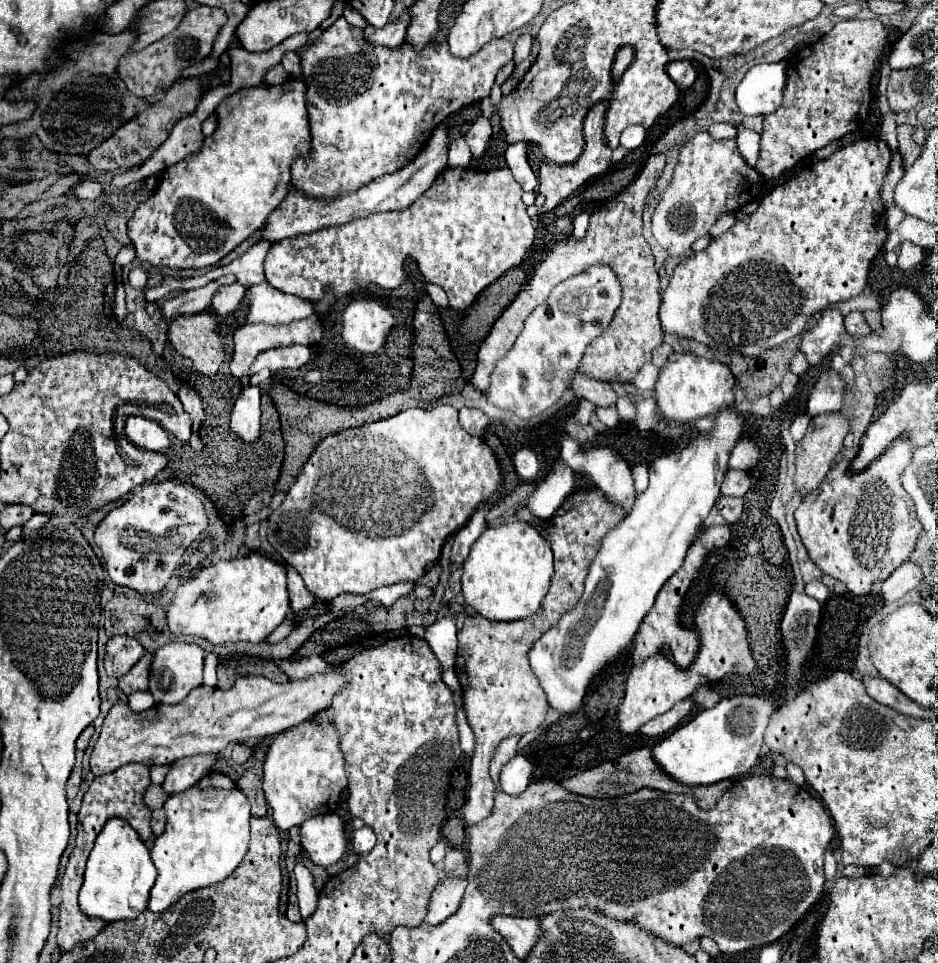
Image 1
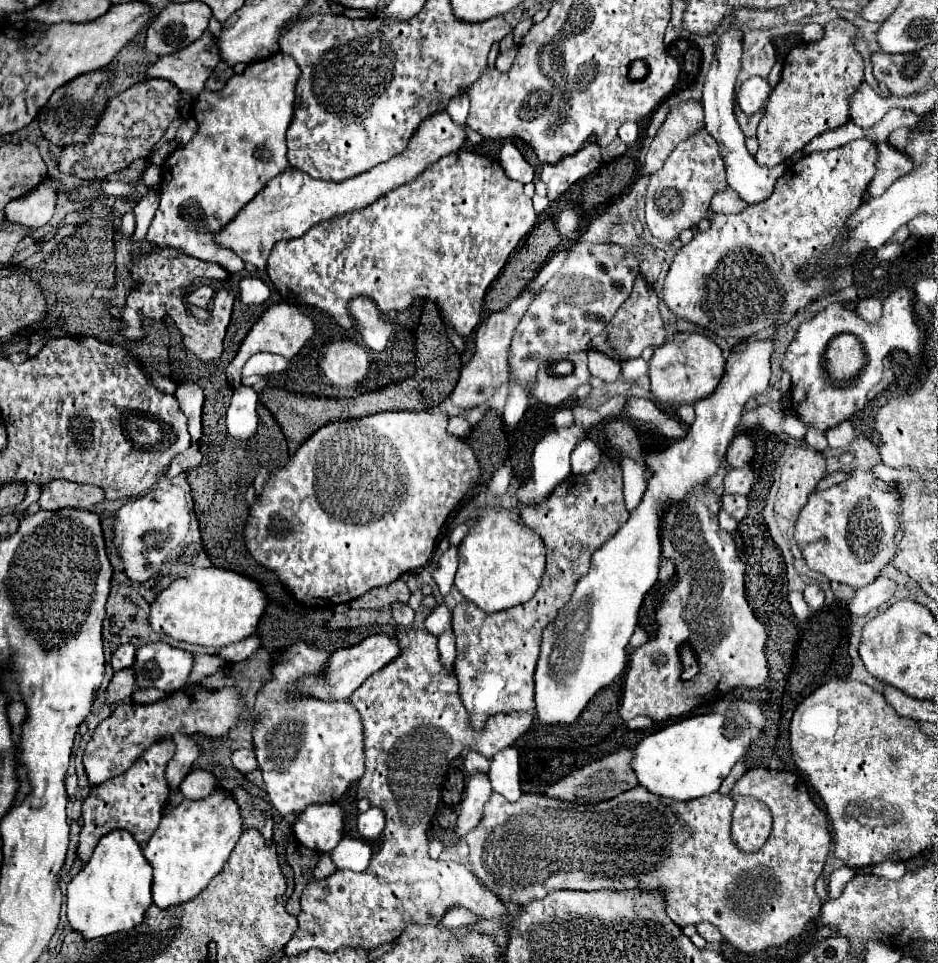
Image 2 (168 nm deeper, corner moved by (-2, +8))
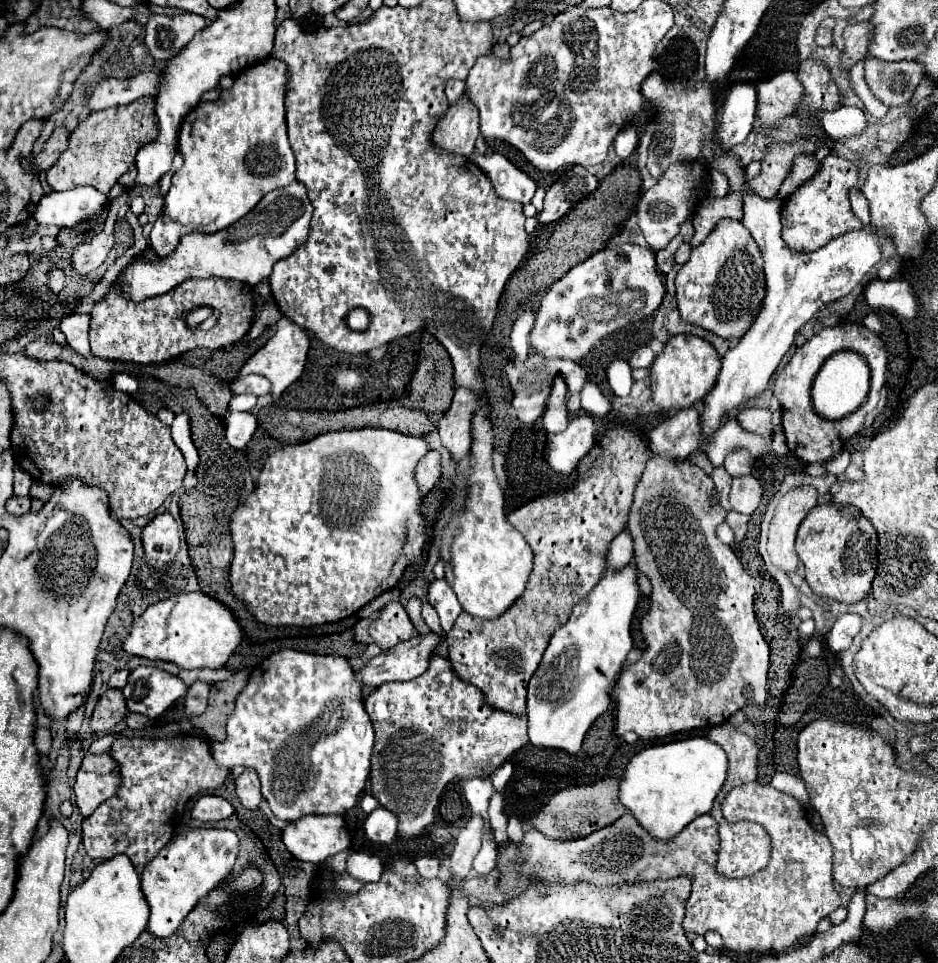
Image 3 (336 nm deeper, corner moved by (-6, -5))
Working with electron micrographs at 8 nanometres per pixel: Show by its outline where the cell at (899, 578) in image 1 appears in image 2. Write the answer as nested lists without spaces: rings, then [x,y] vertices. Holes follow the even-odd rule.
[[[877,577],[873,583],[857,589],[855,599],[849,603],[849,611],[853,617],[863,617],[869,611],[887,603],[897,591],[897,583],[889,577]]]

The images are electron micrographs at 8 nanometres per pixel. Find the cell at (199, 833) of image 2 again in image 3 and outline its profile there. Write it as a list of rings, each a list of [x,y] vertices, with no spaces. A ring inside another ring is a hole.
[[[197,828],[189,832],[181,832],[177,838],[173,838],[143,870],[141,874],[141,890],[145,894],[145,900],[149,904],[149,922],[147,932],[151,932],[157,938],[169,938],[175,934],[175,930],[181,926],[185,916],[195,908],[199,900],[203,900],[233,868],[237,858],[237,836],[231,830],[219,830],[219,828]]]

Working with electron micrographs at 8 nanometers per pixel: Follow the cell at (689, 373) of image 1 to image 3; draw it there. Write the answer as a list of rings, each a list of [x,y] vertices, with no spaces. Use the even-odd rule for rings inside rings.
[[[691,334],[671,336],[663,352],[655,358],[649,372],[653,402],[663,410],[683,410],[693,406],[697,400],[705,398],[707,392],[715,386],[719,368],[721,368],[721,360],[715,348],[707,340]]]

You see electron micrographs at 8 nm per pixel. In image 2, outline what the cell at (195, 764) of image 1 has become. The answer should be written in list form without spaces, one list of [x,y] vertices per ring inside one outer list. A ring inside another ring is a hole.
[[[193,769],[191,773],[187,773],[179,785],[181,793],[187,799],[199,799],[205,797],[209,793],[213,793],[213,789],[217,787],[217,781],[211,773],[203,771],[203,769]]]

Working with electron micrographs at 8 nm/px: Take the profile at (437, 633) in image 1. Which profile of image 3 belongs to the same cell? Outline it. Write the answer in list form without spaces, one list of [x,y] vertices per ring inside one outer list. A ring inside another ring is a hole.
[[[443,578],[431,582],[429,592],[427,592],[427,602],[437,610],[439,618],[441,618],[441,628],[445,632],[451,630],[455,618],[463,612],[461,604],[459,604],[453,590],[451,590],[451,586]]]

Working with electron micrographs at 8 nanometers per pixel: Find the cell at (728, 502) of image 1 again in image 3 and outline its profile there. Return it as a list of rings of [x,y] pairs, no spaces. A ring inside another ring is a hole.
[[[731,510],[731,512],[727,514],[727,520],[725,520],[725,522],[733,528],[733,532],[735,532],[735,540],[743,540],[743,538],[745,538],[749,516],[743,516],[743,514]]]

